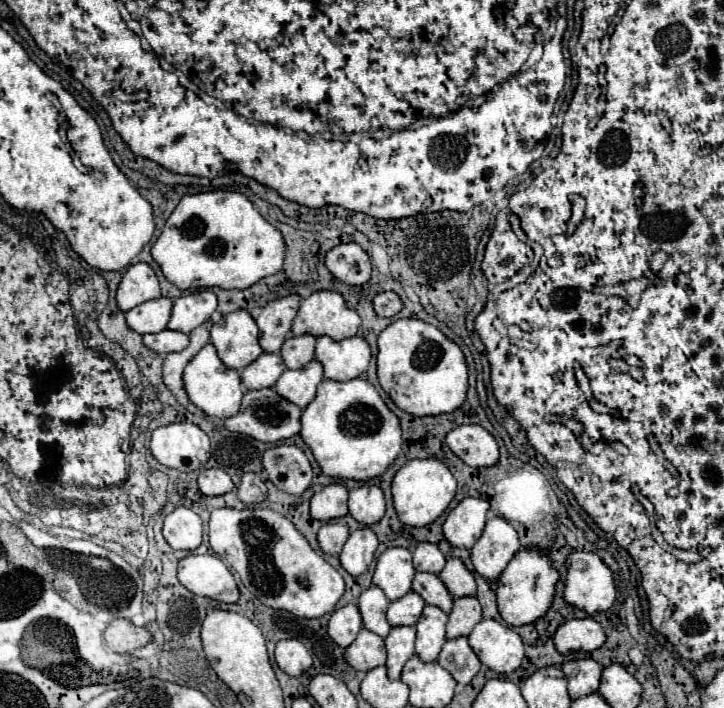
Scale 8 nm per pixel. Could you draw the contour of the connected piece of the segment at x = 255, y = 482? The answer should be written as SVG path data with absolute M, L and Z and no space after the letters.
M247 472L247 474L241 478L237 496L239 496L239 500L241 500L243 504L259 504L259 502L263 502L265 496L267 496L267 486L265 486L265 482L261 480L259 474Z

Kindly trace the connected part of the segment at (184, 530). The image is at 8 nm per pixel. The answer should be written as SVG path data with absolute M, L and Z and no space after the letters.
M175 508L165 518L163 536L175 550L195 550L201 544L203 520L191 508Z

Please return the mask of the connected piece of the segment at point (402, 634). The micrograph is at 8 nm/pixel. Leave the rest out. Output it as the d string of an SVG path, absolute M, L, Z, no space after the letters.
M395 626L385 638L387 676L399 678L405 662L415 654L415 626Z

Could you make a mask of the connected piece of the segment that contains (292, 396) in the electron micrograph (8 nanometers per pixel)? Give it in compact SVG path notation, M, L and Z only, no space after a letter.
M311 360L299 370L285 370L277 384L275 390L279 396L287 398L289 402L297 404L299 408L307 408L307 404L315 398L317 386L323 380L323 368L321 362Z

